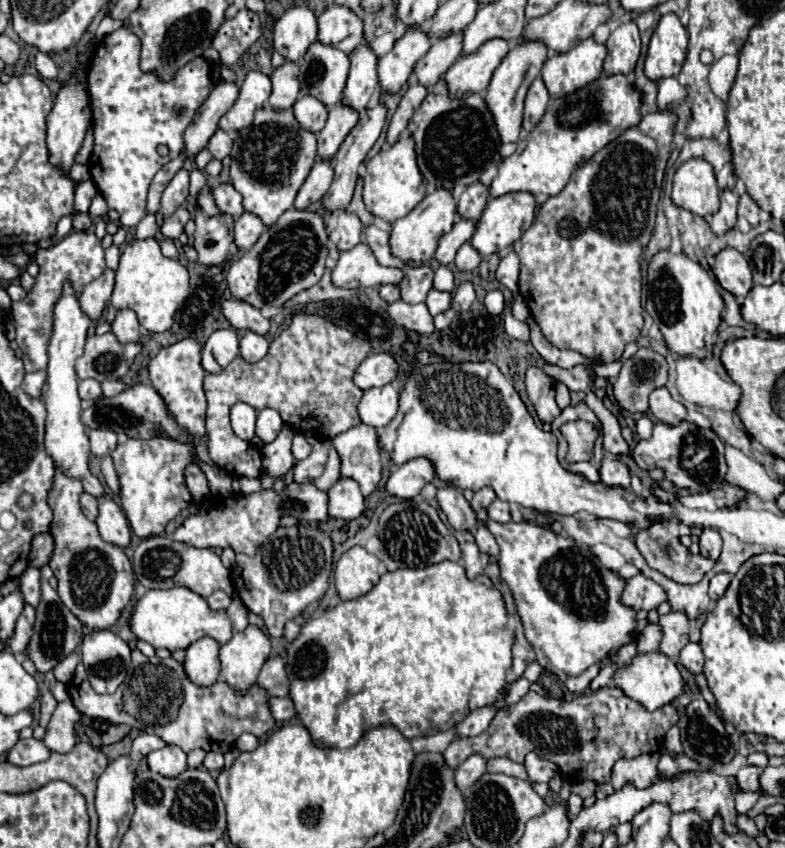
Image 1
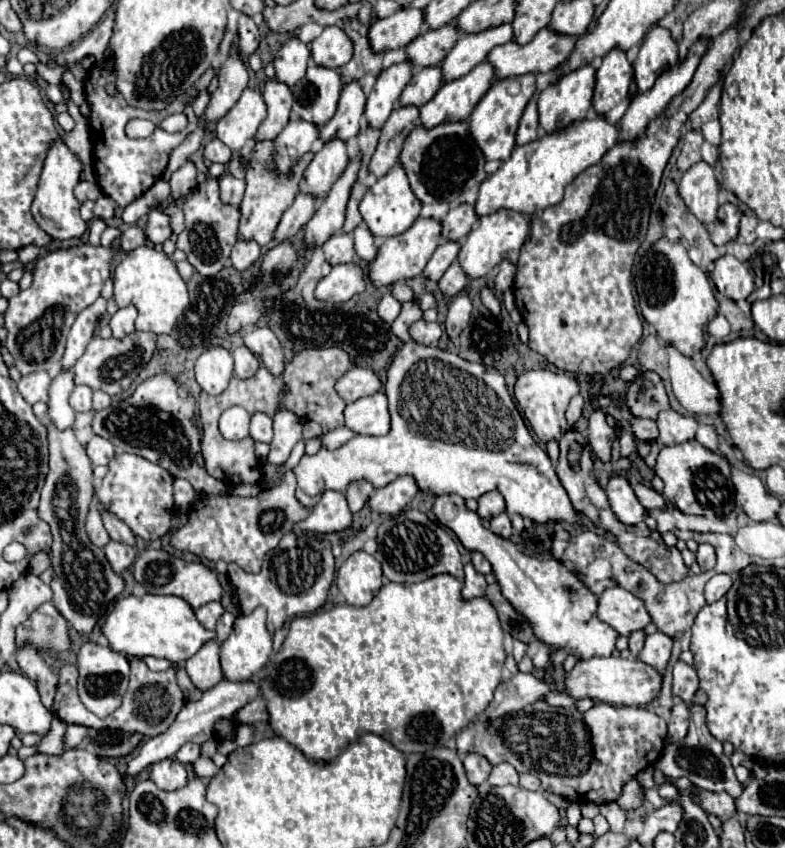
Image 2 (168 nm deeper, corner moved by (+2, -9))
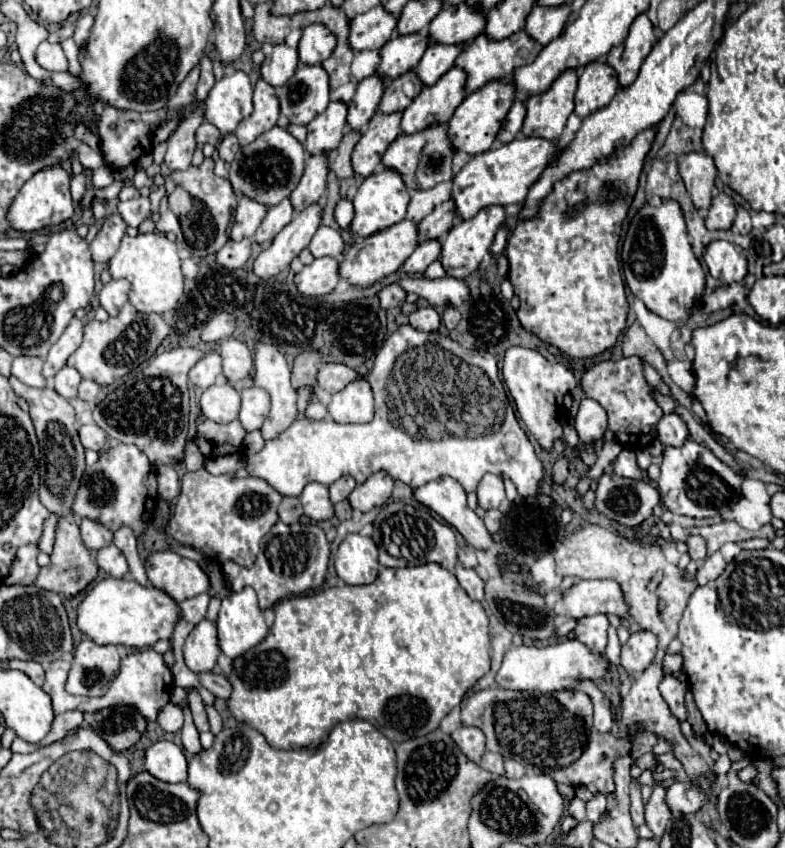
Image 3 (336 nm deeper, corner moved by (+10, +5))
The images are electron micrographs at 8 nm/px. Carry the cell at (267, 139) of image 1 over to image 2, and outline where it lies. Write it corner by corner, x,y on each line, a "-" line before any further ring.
257,142
251,158
247,160
247,190
241,202
241,226
239,234
243,240
255,240
259,246
269,246
273,242
273,232
277,228
277,222
281,220
283,212
293,204
293,198
299,190
299,180
305,170
305,166
311,162
313,154
305,154
297,166
293,166
293,176
279,176
277,172
271,170
273,164
273,142

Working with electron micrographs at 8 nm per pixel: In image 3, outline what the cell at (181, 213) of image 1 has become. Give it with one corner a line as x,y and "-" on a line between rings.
135,198
135,200
127,200
127,202
119,202
119,214
123,216
123,220
129,226
139,226
141,222
145,222
149,218
149,198

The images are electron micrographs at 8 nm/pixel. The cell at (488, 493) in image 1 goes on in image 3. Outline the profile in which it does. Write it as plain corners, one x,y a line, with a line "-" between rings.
485,474
477,486
477,498
479,498
479,506
483,510
499,508
501,502
505,500
503,480
495,474

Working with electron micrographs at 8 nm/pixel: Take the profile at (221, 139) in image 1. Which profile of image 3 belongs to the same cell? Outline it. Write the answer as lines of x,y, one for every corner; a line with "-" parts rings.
207,120
197,128
197,144
199,146
203,146
203,144
219,144
221,142
221,132
213,126
213,124
209,124

